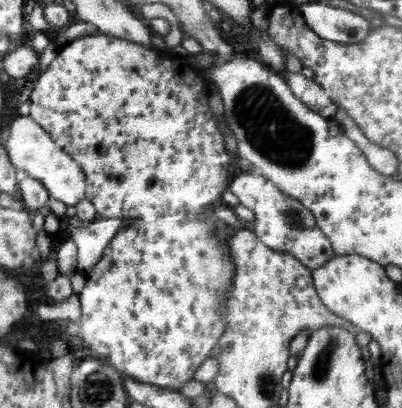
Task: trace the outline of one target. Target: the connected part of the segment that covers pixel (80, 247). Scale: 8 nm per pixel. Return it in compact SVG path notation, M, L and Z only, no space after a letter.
M98 217L86 227L68 225L70 240L77 248L77 272L84 275L91 271L125 223L121 218Z

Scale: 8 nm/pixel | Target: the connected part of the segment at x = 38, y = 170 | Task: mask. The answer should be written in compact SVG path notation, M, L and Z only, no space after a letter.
M20 115L6 124L4 132L7 135L4 148L7 150L10 162L21 175L39 180L50 197L64 202L67 206L75 206L85 198L86 177L82 167L53 141L37 122L28 115Z

